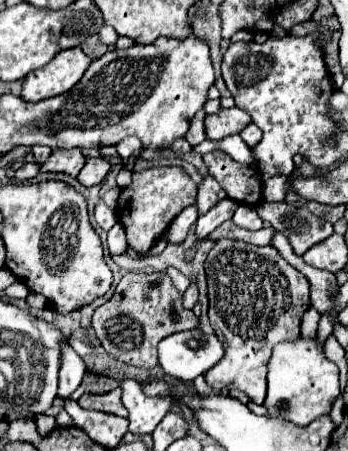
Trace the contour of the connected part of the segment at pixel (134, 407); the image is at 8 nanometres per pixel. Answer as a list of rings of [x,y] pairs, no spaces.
[[[124,379],[120,389],[122,403],[128,409],[128,431],[134,435],[150,435],[172,407],[168,399],[152,399],[140,393],[140,383],[134,379]]]

